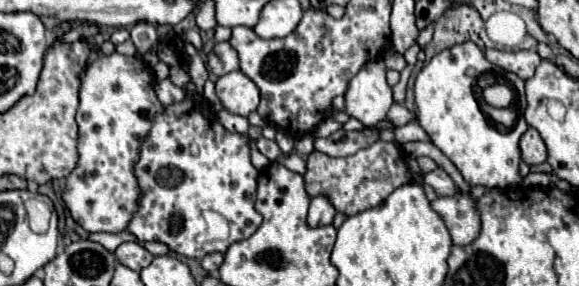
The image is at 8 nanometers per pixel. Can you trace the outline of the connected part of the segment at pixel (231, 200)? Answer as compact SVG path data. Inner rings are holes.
M168 29L166 39L156 41L156 45L162 41L174 47L180 65L186 69L196 91L190 93L184 89L186 99L164 107L152 121L150 133L146 135L140 147L140 157L134 165L140 197L138 211L130 219L128 231L136 235L140 243L160 241L184 257L202 259L214 251L224 253L232 243L252 237L262 225L262 217L254 209L260 171L250 161L250 137L230 133L208 109L210 105L202 95L204 83L208 81L208 69L198 49L174 29ZM204 211L216 211L228 221L230 237L226 241L204 245L196 241L196 237L206 231L206 221L202 217Z

